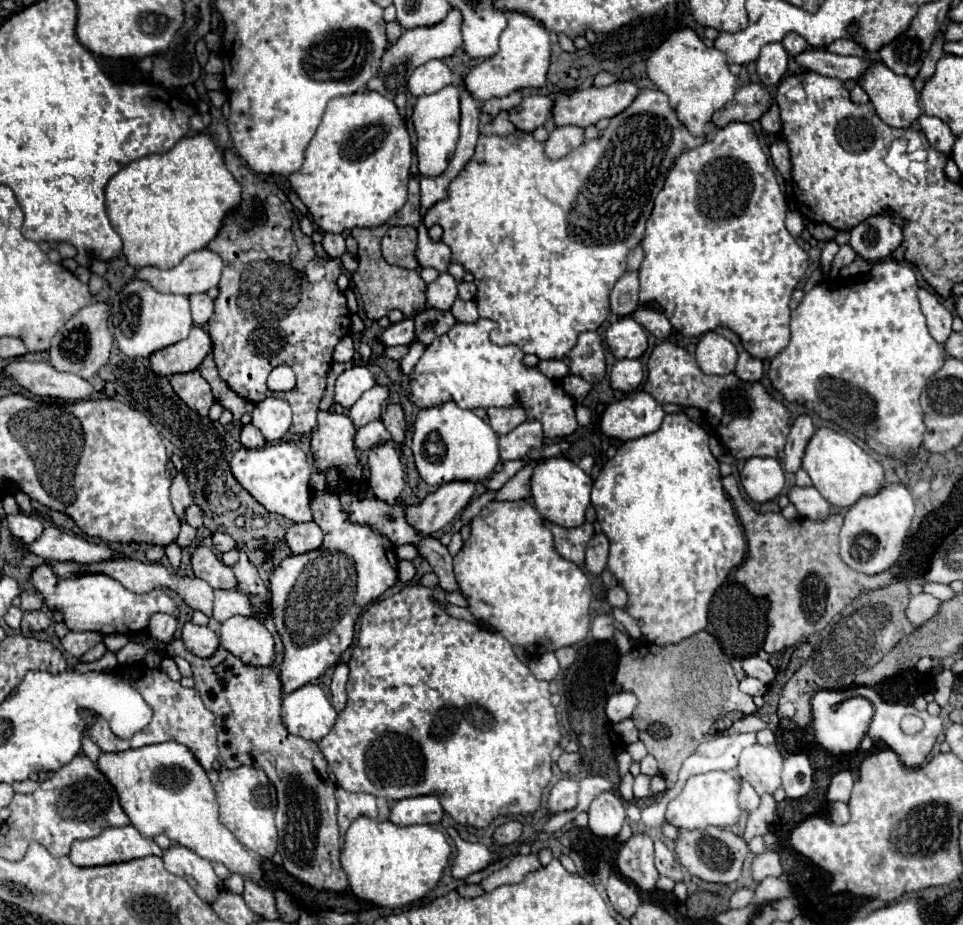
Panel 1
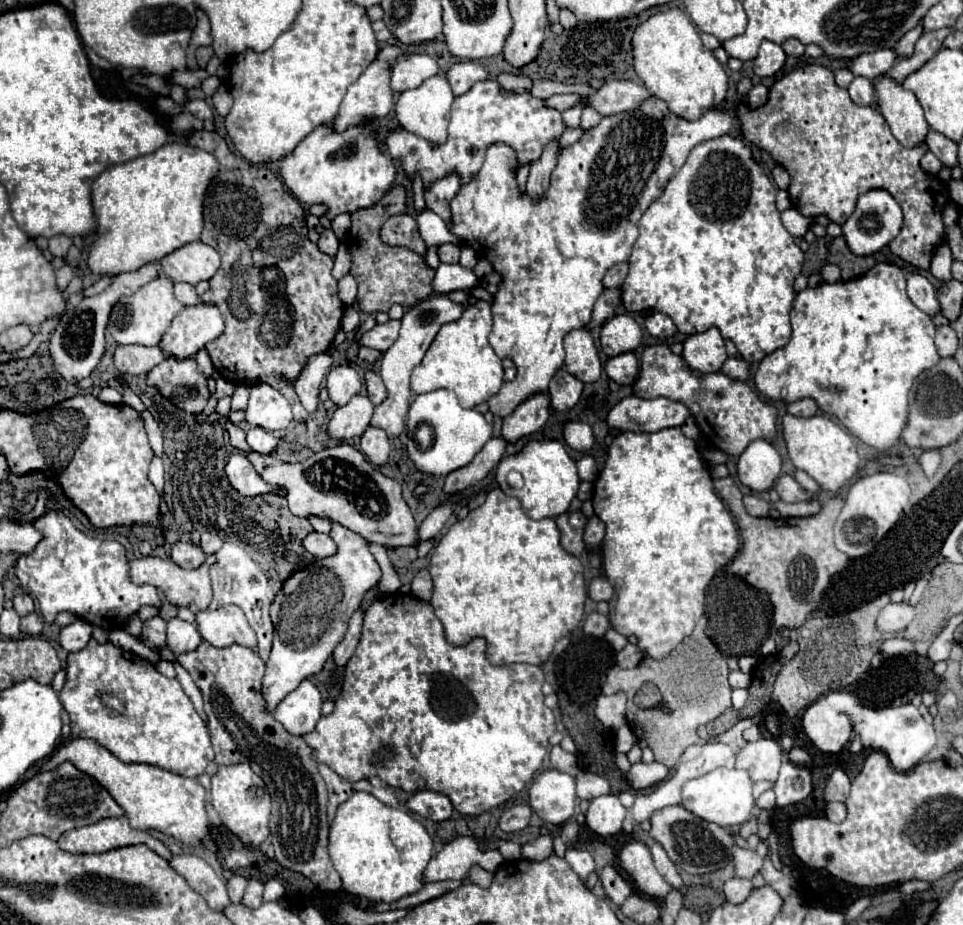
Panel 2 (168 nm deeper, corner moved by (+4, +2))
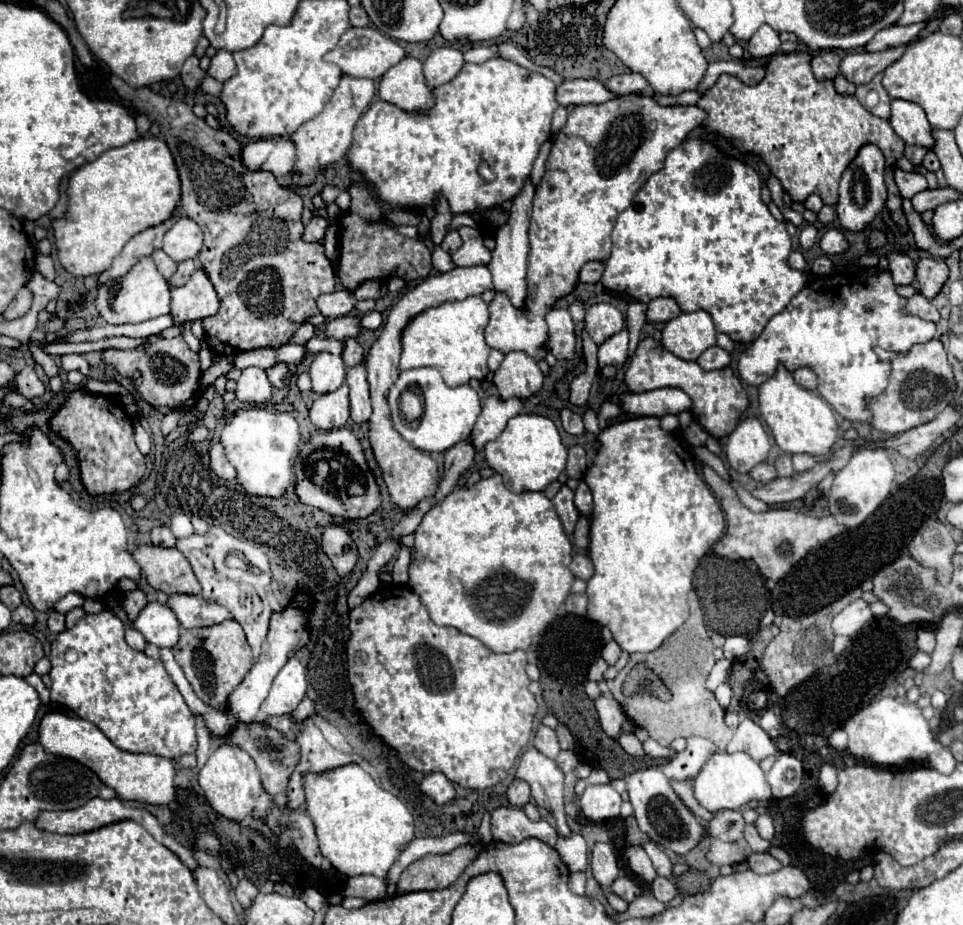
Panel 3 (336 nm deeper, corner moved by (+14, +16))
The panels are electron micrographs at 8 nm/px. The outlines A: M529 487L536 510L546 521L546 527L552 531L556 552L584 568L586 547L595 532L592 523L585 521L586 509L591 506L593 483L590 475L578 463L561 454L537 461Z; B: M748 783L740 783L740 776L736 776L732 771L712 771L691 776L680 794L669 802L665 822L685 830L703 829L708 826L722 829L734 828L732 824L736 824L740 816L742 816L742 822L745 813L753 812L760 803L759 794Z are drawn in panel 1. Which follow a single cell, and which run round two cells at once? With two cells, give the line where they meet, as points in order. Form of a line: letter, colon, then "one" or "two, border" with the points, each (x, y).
A: two, border (546, 521), (551, 521), (564, 527), (574, 527), (584, 521)
B: two, border (741, 783), (738, 792), (738, 804), (744, 813)

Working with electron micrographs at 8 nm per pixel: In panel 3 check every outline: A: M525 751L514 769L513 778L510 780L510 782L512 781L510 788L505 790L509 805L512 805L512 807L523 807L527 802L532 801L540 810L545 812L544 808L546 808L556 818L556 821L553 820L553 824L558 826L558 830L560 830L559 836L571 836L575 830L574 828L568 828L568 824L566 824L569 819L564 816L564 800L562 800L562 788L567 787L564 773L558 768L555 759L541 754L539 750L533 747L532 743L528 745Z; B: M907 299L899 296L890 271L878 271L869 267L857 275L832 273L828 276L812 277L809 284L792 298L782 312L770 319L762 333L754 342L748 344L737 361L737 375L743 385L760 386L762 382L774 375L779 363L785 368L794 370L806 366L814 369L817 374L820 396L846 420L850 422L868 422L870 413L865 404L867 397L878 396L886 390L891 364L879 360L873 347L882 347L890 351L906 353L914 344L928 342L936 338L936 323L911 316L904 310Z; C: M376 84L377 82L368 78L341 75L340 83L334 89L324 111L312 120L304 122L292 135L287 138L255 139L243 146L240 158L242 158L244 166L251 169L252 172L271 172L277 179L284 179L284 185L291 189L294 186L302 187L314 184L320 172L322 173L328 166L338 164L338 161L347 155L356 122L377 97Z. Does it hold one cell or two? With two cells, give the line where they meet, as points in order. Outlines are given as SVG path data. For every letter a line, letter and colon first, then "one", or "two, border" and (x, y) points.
A: two, border (513, 778), (523, 779), (529, 785), (530, 798), (532, 800)
B: one
C: two, border (286, 139), (293, 144), (295, 149), (295, 162), (289, 173), (283, 178)

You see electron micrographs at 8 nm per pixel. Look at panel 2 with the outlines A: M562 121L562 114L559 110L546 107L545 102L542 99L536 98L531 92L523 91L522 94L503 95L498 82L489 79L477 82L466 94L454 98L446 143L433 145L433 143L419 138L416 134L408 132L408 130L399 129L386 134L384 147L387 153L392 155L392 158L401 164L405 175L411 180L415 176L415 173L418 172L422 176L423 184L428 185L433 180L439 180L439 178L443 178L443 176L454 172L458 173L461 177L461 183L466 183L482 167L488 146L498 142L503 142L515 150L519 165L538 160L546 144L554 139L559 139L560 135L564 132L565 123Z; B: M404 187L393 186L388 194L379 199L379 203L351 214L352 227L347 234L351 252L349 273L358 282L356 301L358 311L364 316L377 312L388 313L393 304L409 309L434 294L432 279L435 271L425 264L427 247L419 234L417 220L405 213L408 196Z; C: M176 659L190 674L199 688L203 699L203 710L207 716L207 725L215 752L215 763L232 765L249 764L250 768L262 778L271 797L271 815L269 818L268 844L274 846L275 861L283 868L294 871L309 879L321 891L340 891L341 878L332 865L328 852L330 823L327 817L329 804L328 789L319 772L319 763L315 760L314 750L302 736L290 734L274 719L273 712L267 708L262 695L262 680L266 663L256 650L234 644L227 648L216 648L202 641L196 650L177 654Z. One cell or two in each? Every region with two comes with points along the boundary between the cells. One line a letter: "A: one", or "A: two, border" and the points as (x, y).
A: one
B: two, border (404, 213), (392, 215), (381, 226), (379, 237), (387, 245), (412, 249), (423, 258)
C: one

